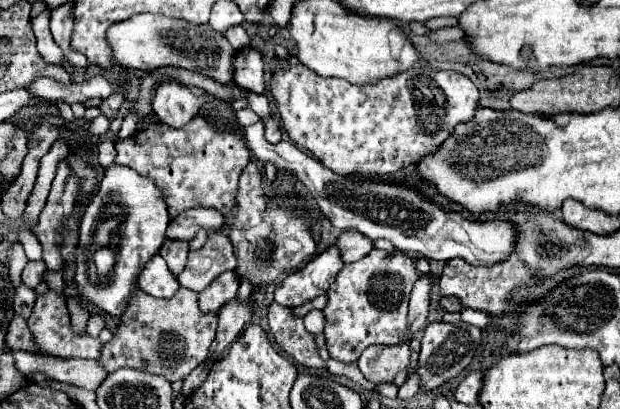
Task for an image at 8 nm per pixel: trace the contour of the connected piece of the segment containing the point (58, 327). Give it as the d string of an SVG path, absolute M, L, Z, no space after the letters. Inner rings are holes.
M49 289L43 295L37 295L37 301L33 305L31 317L27 319L29 331L35 339L37 351L41 355L49 355L49 357L61 357L61 359L69 359L72 357L83 359L97 359L101 357L101 347L103 343L99 341L99 337L91 337L87 333L75 333L71 329L71 319L69 319L69 309L67 309L67 299L63 295L57 295L53 289Z

